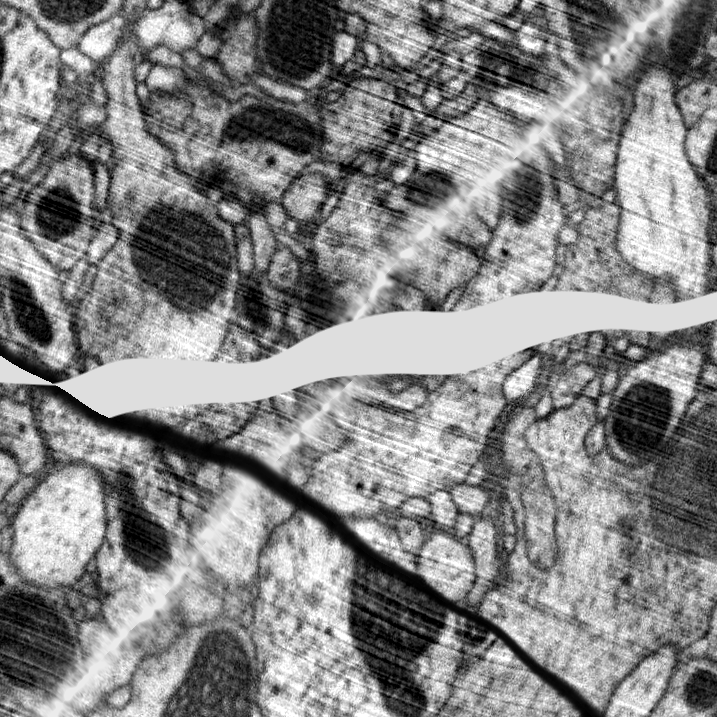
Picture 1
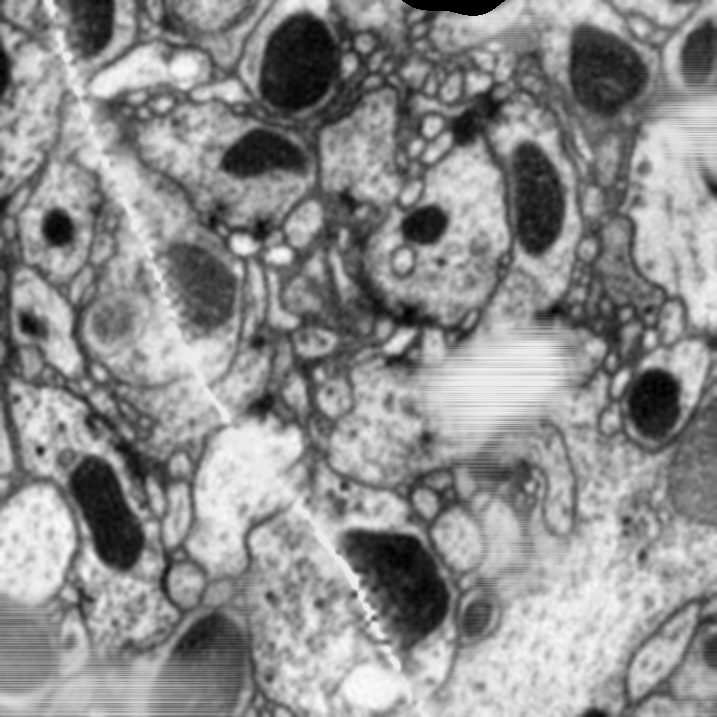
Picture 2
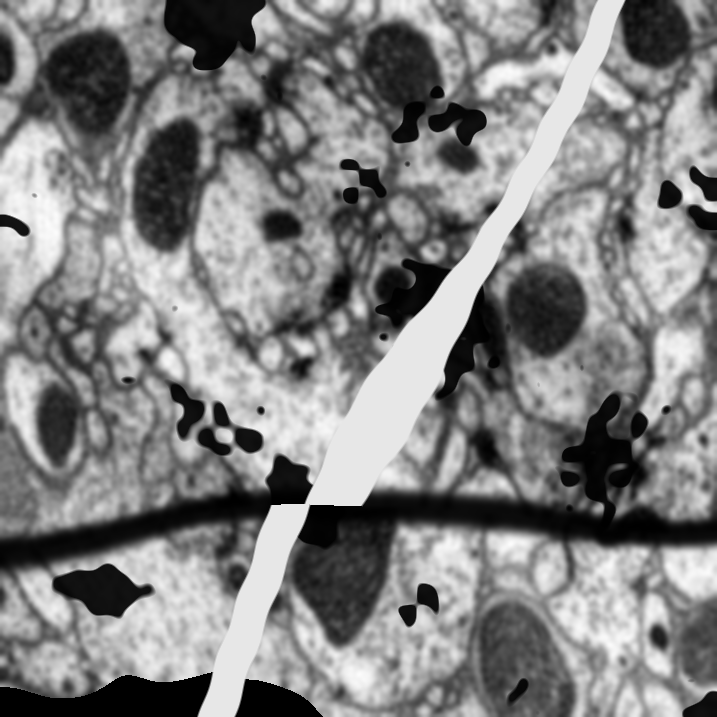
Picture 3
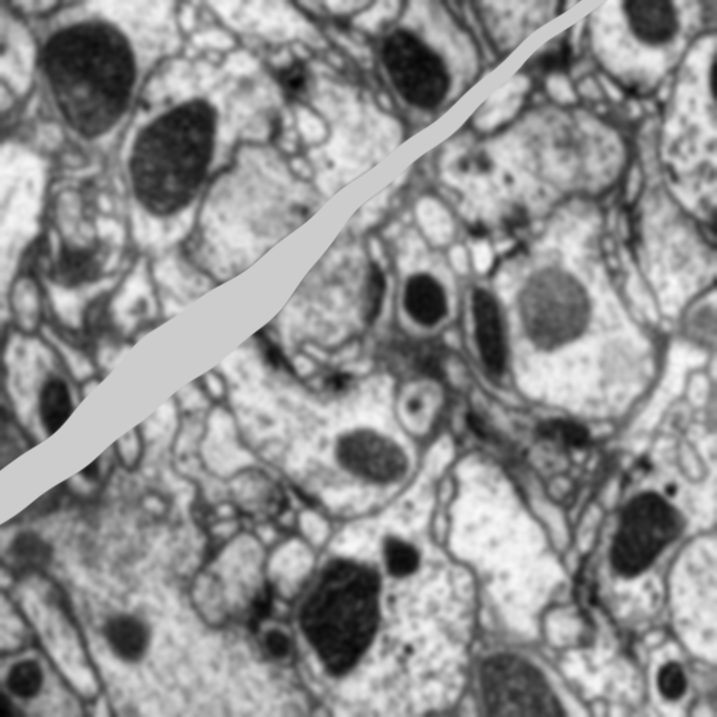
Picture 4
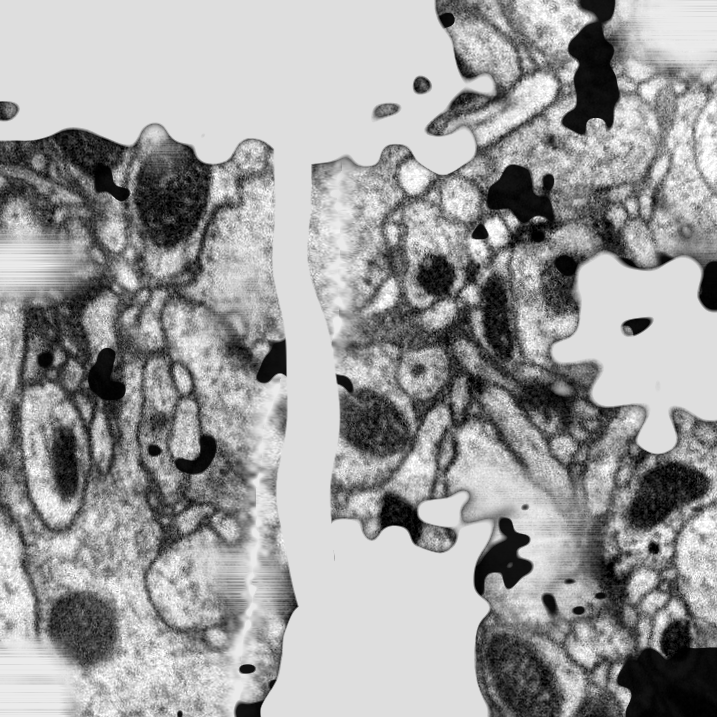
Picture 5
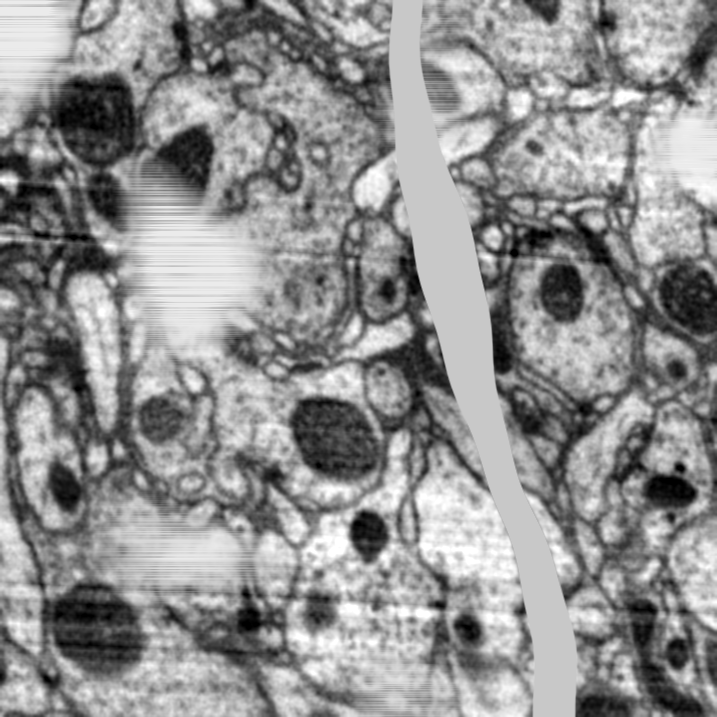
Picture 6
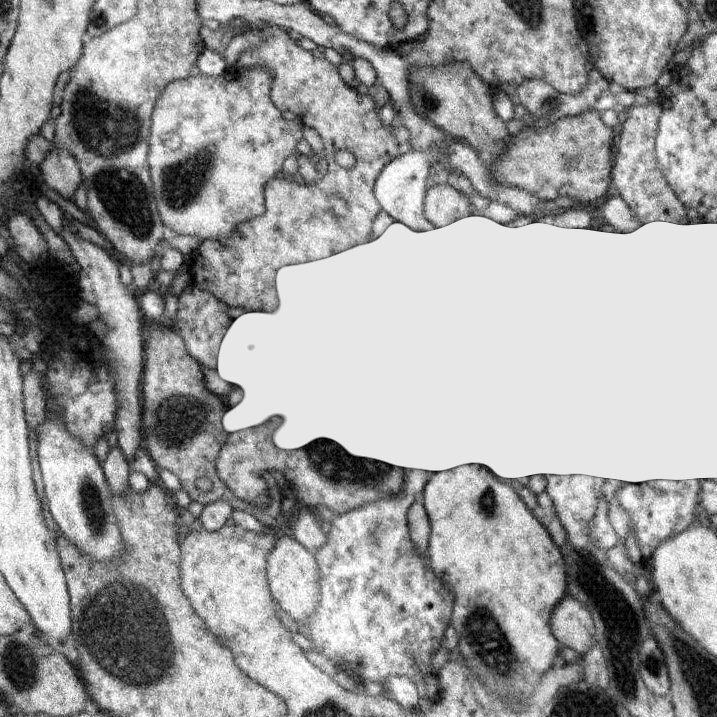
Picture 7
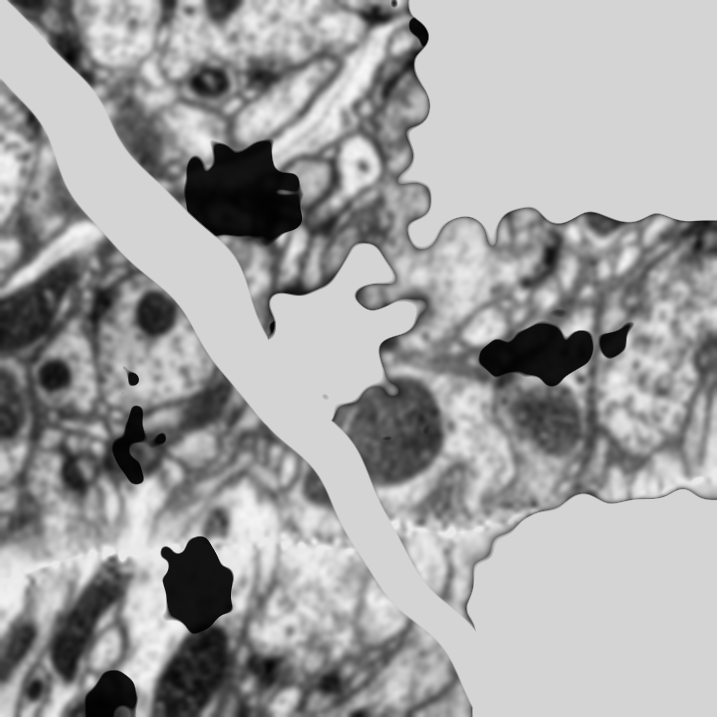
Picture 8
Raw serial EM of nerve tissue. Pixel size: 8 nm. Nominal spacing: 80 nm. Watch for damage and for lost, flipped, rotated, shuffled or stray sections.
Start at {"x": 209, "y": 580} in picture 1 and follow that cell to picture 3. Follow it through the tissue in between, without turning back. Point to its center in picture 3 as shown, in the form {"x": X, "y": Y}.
{"x": 551, "y": 569}

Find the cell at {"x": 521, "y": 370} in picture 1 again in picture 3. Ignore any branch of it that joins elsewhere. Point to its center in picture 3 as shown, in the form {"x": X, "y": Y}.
{"x": 167, "y": 362}

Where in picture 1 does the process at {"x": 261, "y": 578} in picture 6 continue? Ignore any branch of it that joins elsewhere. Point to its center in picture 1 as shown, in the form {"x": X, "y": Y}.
{"x": 445, "y": 566}

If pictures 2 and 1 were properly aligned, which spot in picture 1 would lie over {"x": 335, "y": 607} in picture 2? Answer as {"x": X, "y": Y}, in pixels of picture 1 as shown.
{"x": 342, "y": 642}

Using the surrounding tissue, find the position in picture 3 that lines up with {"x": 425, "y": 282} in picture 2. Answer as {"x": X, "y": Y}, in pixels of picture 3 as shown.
{"x": 278, "y": 281}

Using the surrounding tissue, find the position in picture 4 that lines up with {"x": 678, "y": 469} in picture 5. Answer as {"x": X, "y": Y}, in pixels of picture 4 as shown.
{"x": 667, "y": 507}

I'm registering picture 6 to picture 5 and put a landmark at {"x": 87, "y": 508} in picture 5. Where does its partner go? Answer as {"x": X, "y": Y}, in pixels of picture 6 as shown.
{"x": 84, "y": 503}

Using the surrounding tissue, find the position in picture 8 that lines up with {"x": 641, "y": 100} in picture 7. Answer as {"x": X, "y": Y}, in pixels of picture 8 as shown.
{"x": 109, "y": 80}

